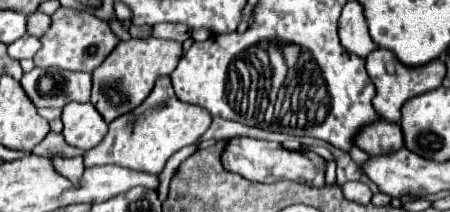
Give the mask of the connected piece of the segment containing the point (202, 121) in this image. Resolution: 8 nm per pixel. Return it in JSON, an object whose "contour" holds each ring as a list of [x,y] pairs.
{"contour":[[[164,75],[156,81],[156,87],[152,89],[150,97],[146,97],[140,107],[110,123],[110,131],[104,141],[84,153],[84,165],[114,163],[136,171],[160,173],[168,157],[174,155],[178,149],[192,145],[210,127],[210,121],[212,115],[208,113],[208,109],[178,99],[172,89],[170,77]]]}

